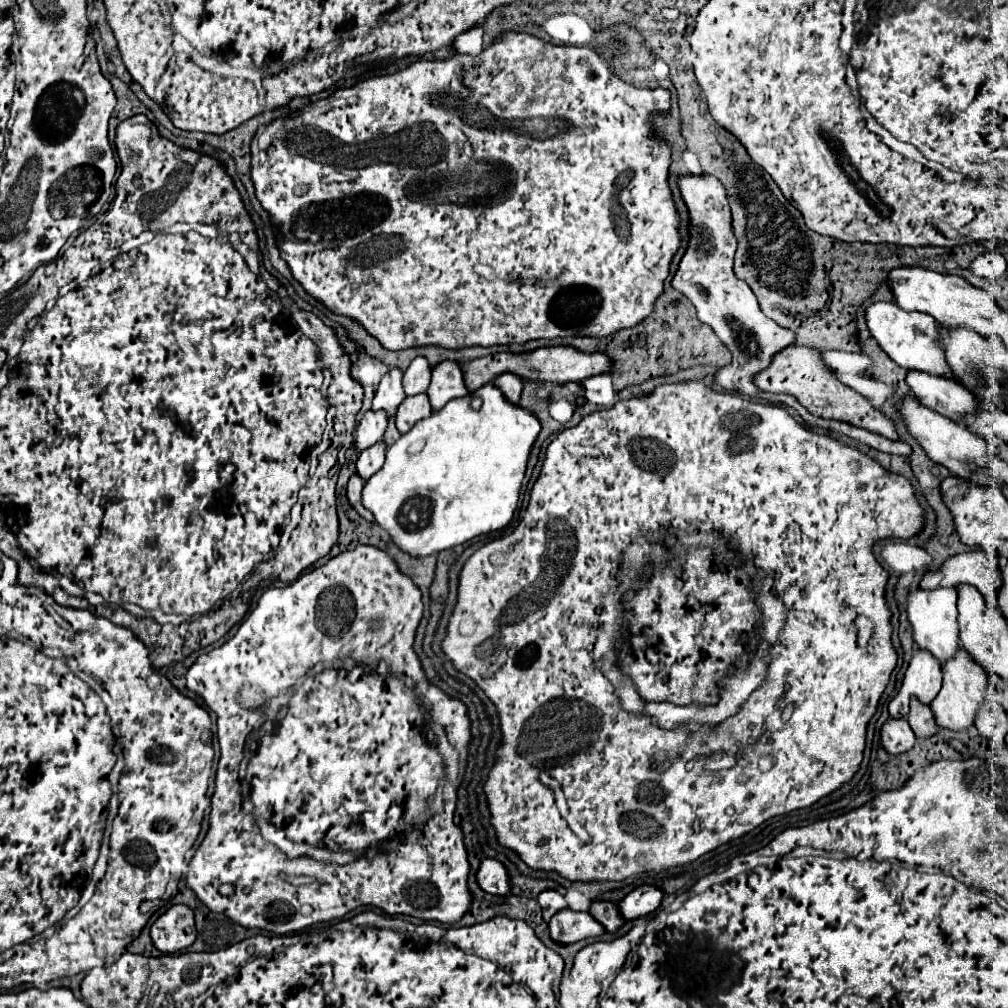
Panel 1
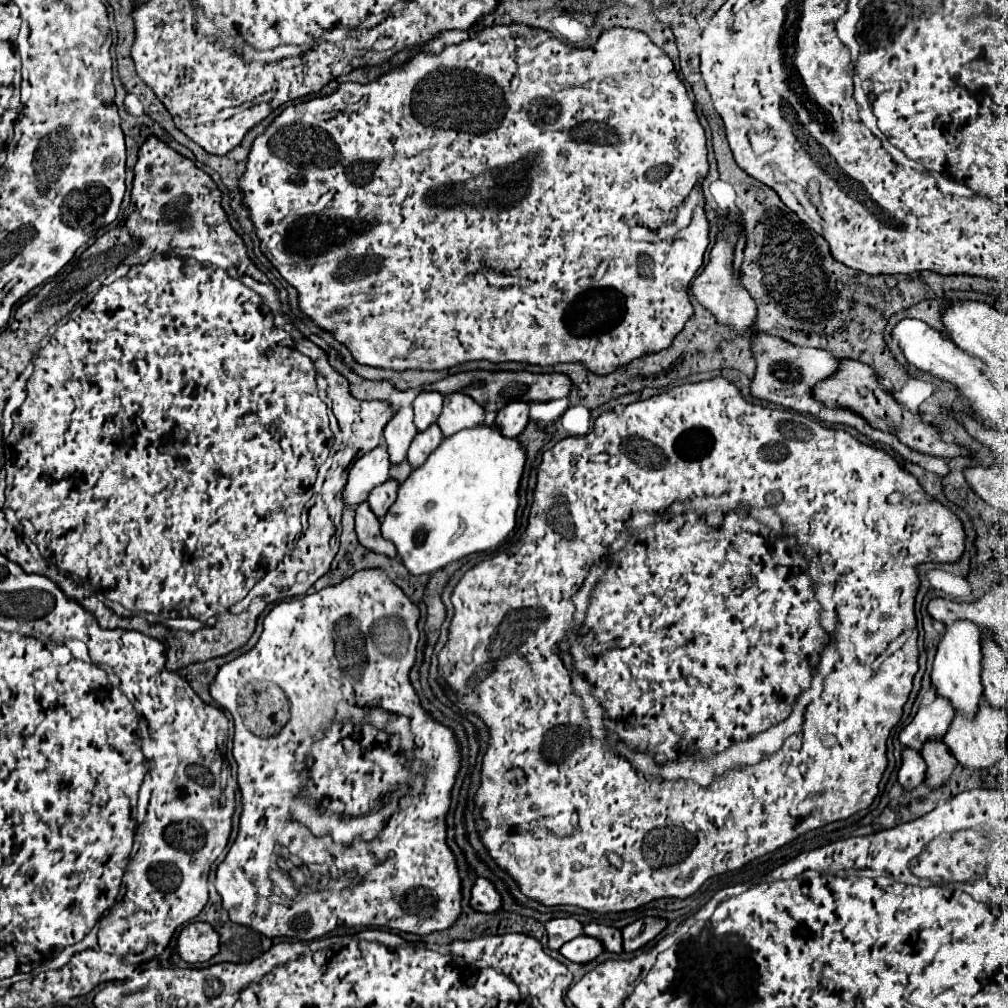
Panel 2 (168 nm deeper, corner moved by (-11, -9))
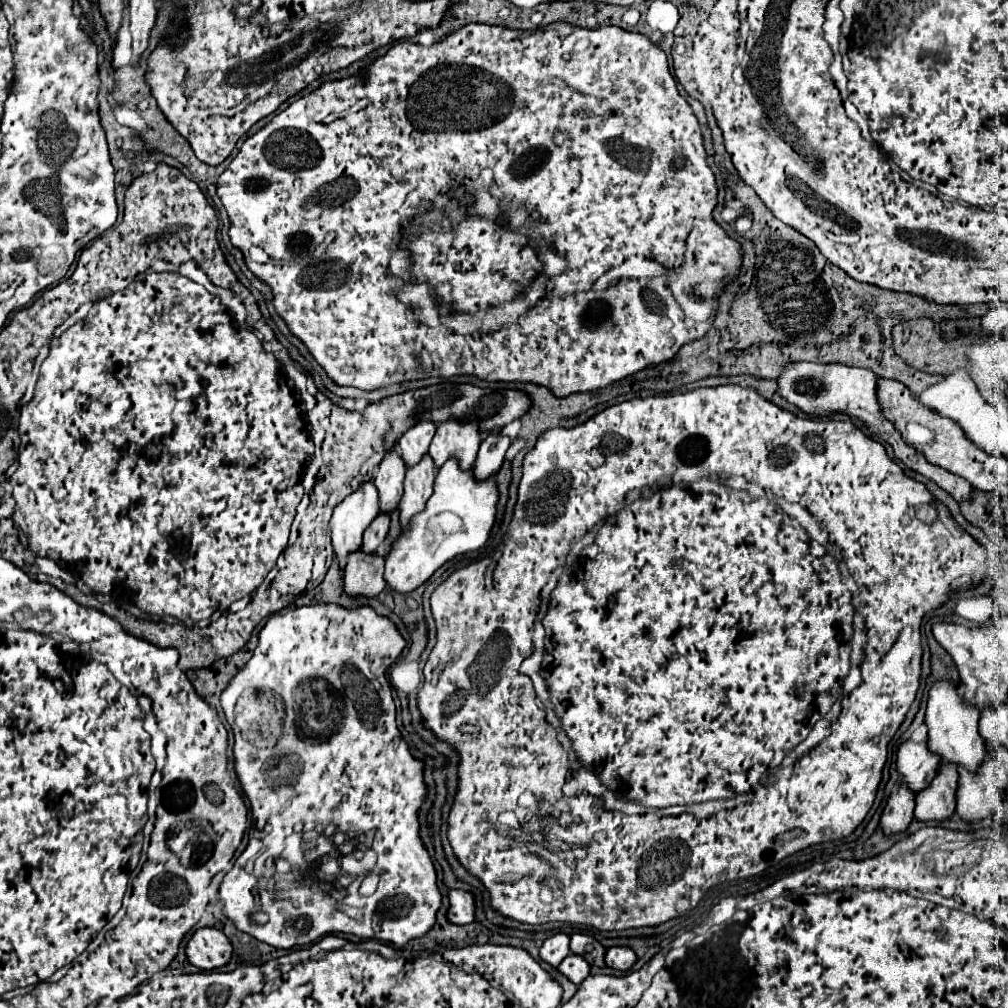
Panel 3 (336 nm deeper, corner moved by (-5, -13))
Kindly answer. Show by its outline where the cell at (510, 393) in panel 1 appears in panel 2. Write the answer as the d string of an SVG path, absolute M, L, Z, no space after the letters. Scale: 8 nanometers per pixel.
M512 401L504 405L504 409L500 409L500 413L496 415L496 425L506 437L518 437L528 425L528 403Z

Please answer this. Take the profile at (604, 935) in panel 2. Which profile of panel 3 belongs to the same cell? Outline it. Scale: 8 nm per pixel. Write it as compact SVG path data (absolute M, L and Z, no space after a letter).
M574 933L570 937L570 953L584 957L588 961L588 965L604 967L604 953L606 953L606 949L592 935Z

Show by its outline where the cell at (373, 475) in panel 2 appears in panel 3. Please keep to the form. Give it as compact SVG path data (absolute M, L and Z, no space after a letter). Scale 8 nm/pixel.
M372 481L364 483L358 491L354 491L340 505L336 505L330 529L334 555L338 559L340 571L344 571L346 567L346 557L360 549L362 533L378 513L378 491L374 489Z

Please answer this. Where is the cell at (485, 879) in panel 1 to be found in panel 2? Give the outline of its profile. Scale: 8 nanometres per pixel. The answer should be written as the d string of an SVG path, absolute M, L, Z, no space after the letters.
M478 877L474 887L472 887L472 903L470 905L476 911L492 913L492 911L498 911L502 907L502 897L490 879Z

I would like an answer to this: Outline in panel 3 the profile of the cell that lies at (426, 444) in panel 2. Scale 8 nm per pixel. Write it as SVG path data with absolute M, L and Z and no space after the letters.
M424 455L416 467L410 467L406 471L404 497L400 501L400 527L402 529L410 525L410 517L414 517L426 507L426 501L430 499L430 493L434 487L434 477L436 477L436 469L430 455Z

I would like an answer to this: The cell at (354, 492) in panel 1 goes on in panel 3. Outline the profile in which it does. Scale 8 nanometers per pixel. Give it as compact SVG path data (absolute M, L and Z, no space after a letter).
M356 551L348 557L344 571L344 591L350 597L376 597L384 591L384 557Z

